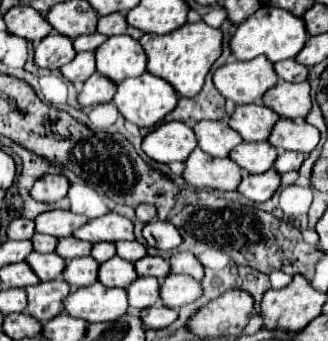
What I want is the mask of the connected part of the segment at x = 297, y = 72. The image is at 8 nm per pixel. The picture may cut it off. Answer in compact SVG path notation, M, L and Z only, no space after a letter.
M285 59L285 61L275 63L275 71L281 81L289 81L289 83L307 81L307 77L309 77L309 69L295 59Z

